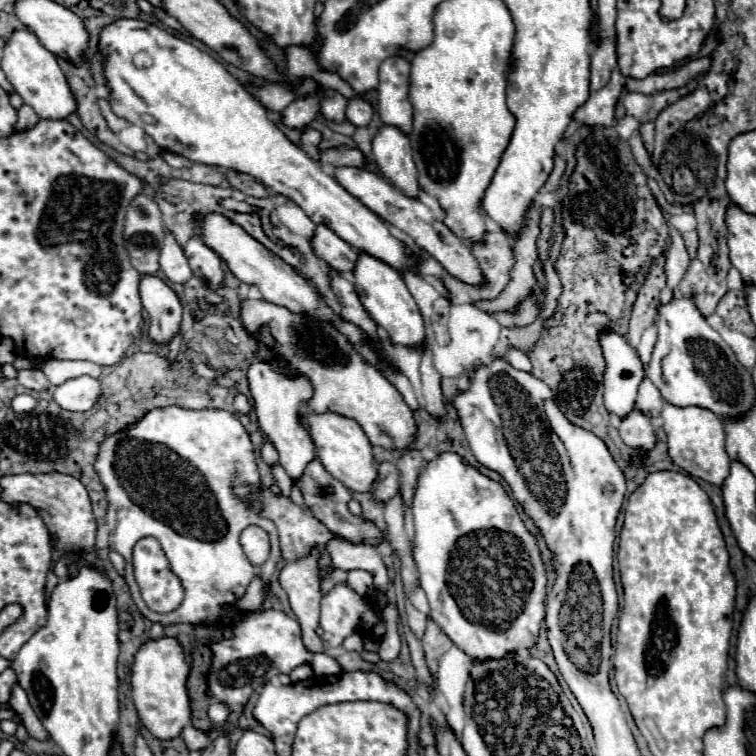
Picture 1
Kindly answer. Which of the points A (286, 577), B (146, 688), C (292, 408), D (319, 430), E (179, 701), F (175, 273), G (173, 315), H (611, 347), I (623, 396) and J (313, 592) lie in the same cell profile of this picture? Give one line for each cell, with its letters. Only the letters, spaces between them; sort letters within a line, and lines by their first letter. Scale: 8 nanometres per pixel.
A J
B E
C
D
F
G
H I

